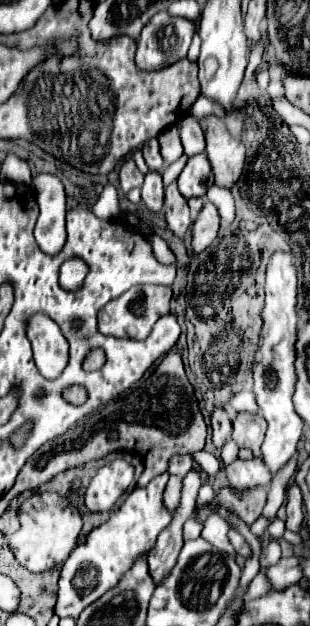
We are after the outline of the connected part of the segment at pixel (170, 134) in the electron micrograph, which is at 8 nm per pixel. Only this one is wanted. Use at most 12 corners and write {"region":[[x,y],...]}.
{"region":[[175,126],[159,134],[161,156],[165,166],[183,154]]}

